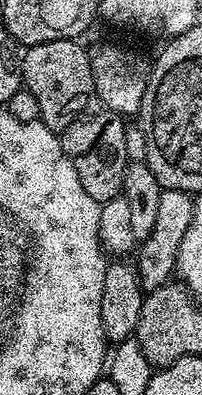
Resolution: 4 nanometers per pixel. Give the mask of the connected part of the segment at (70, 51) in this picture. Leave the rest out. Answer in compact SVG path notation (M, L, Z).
M78 39L54 40L30 45L21 56L21 84L24 89L31 91L35 104L39 107L38 119L51 132L62 134L74 120L83 116L91 116L100 111L101 105L97 94L97 82L93 82L93 66L91 52L79 45Z

